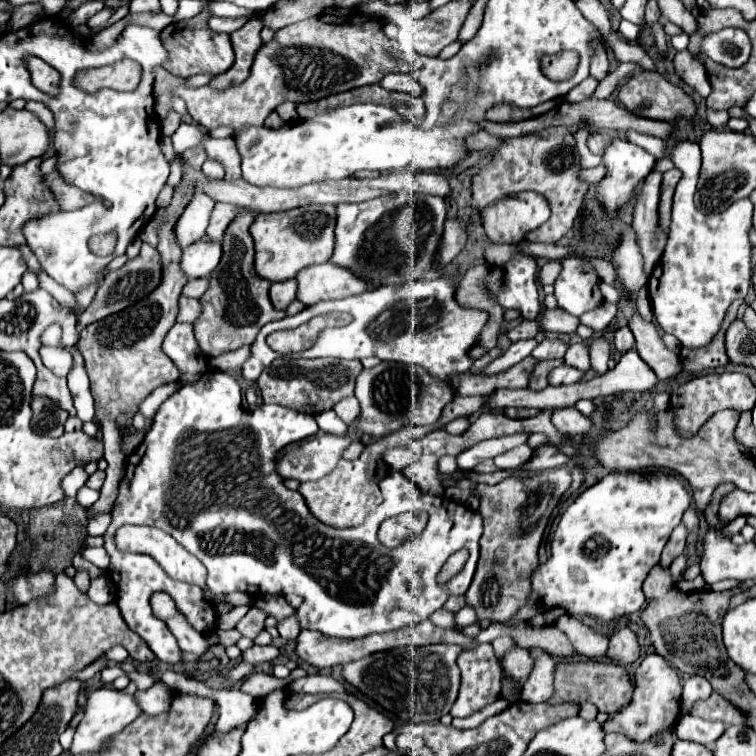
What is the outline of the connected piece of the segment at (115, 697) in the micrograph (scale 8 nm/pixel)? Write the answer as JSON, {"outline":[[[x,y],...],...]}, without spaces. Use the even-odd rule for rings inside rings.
{"outline":[[[102,687],[102,689],[92,691],[88,695],[88,701],[86,701],[84,717],[82,717],[80,725],[76,727],[76,735],[74,735],[70,753],[78,755],[78,753],[84,753],[84,751],[100,751],[108,737],[120,733],[140,713],[142,713],[142,709],[140,709],[138,701],[134,699],[134,695],[130,695],[130,693],[124,693],[124,691],[118,691],[118,689],[112,689],[112,687]]]}

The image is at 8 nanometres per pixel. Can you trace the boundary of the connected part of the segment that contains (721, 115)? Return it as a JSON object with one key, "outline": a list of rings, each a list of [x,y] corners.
{"outline":[[[706,109],[706,119],[712,127],[722,127],[728,123],[728,113],[726,111],[714,111],[714,109]]]}

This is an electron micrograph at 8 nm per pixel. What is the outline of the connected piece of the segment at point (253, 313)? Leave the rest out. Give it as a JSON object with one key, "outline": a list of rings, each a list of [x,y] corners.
{"outline":[[[242,213],[234,223],[230,223],[222,241],[222,261],[210,275],[208,291],[200,297],[202,315],[194,323],[194,333],[206,357],[218,357],[240,349],[242,345],[252,345],[264,323],[286,317],[286,311],[278,311],[270,301],[270,281],[262,279],[254,269],[254,239],[250,235],[252,221],[252,213]]]}

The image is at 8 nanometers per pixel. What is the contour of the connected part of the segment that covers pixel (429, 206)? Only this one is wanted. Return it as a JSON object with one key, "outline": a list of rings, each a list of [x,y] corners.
{"outline":[[[384,195],[364,203],[336,205],[336,213],[338,213],[338,223],[336,223],[336,247],[334,247],[334,255],[330,257],[332,263],[348,267],[356,275],[382,285],[406,283],[422,277],[428,277],[428,279],[438,277],[438,271],[430,271],[430,267],[442,237],[442,225],[446,215],[446,201],[442,197],[414,195],[414,199],[408,199],[402,195]]]}

